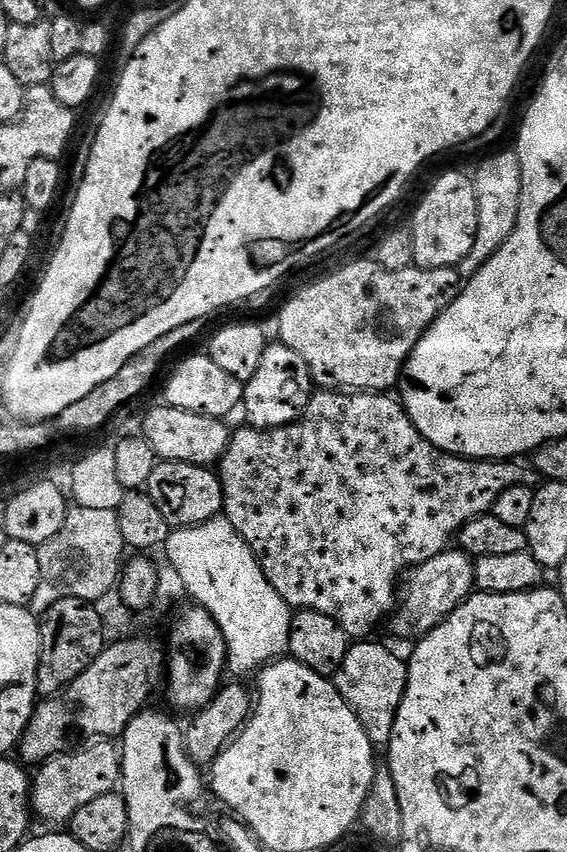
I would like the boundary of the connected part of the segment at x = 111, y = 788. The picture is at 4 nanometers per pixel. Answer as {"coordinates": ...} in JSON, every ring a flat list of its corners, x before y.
{"coordinates":[[92,742,81,752,54,756,35,769,30,780,30,808,44,820,71,821,79,808,102,794,117,791,122,780,122,756,112,742]]}

